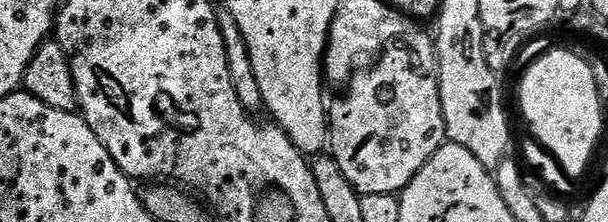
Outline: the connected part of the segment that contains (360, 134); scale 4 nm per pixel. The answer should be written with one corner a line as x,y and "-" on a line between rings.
412,30
406,38
393,42
380,53
369,72
357,71
348,81
344,97
330,108
330,155
342,166
361,196
366,194
399,194
418,170
430,162
432,155
446,142
440,83
436,81
438,65
436,46
431,35

